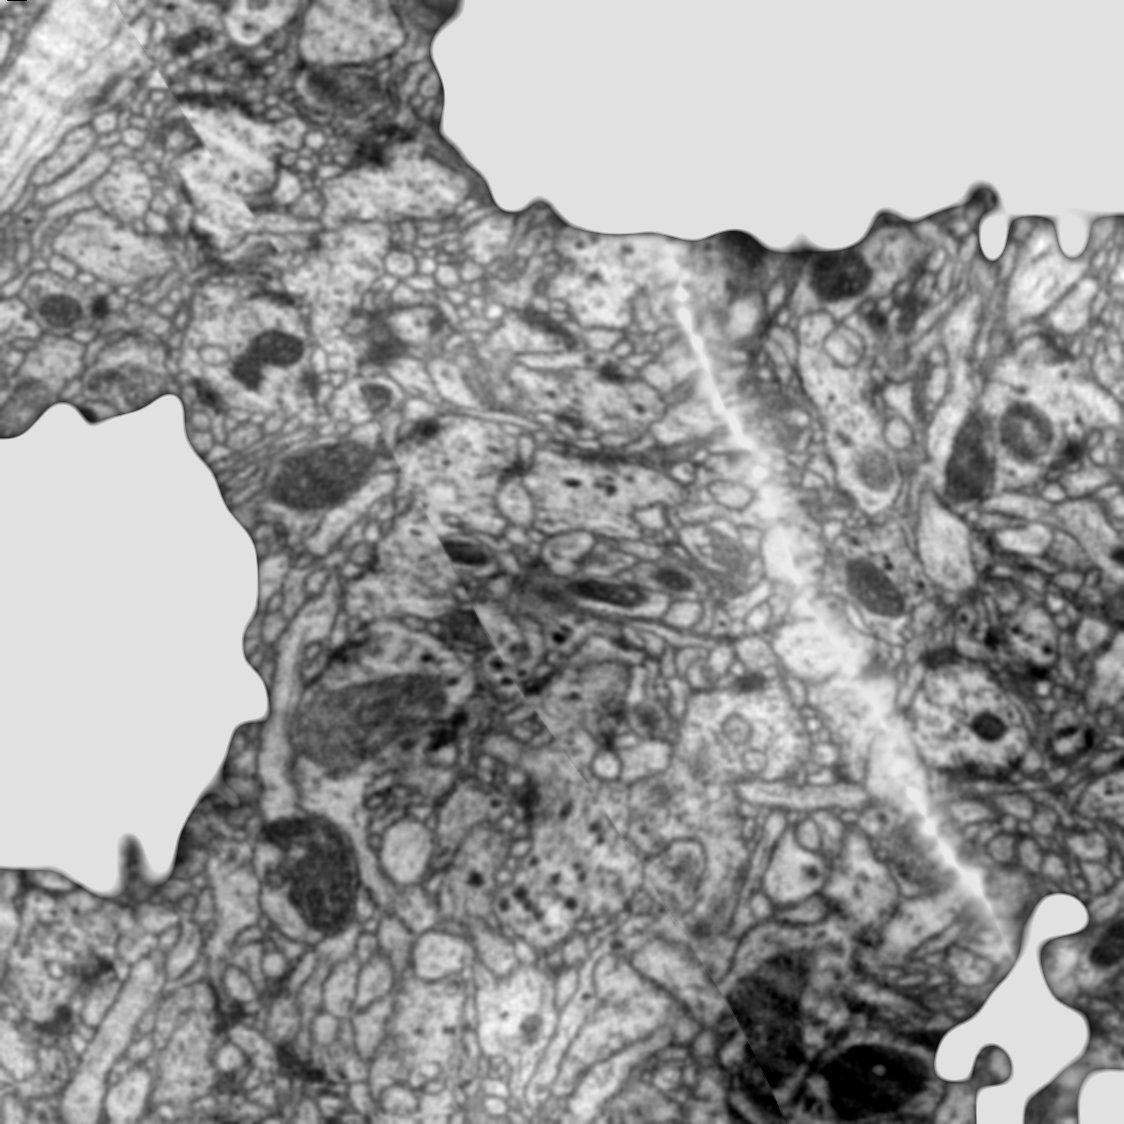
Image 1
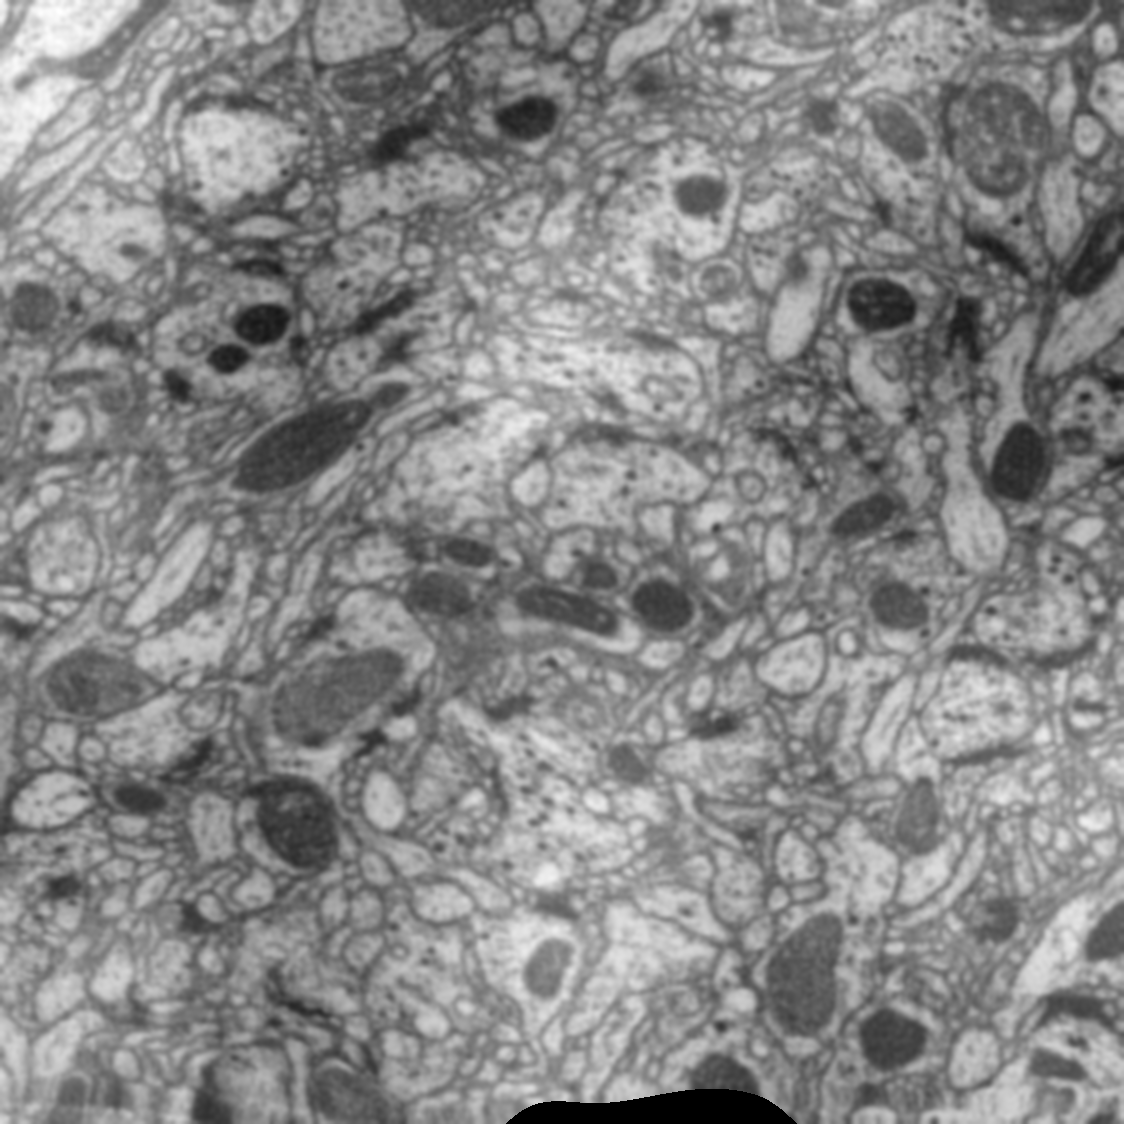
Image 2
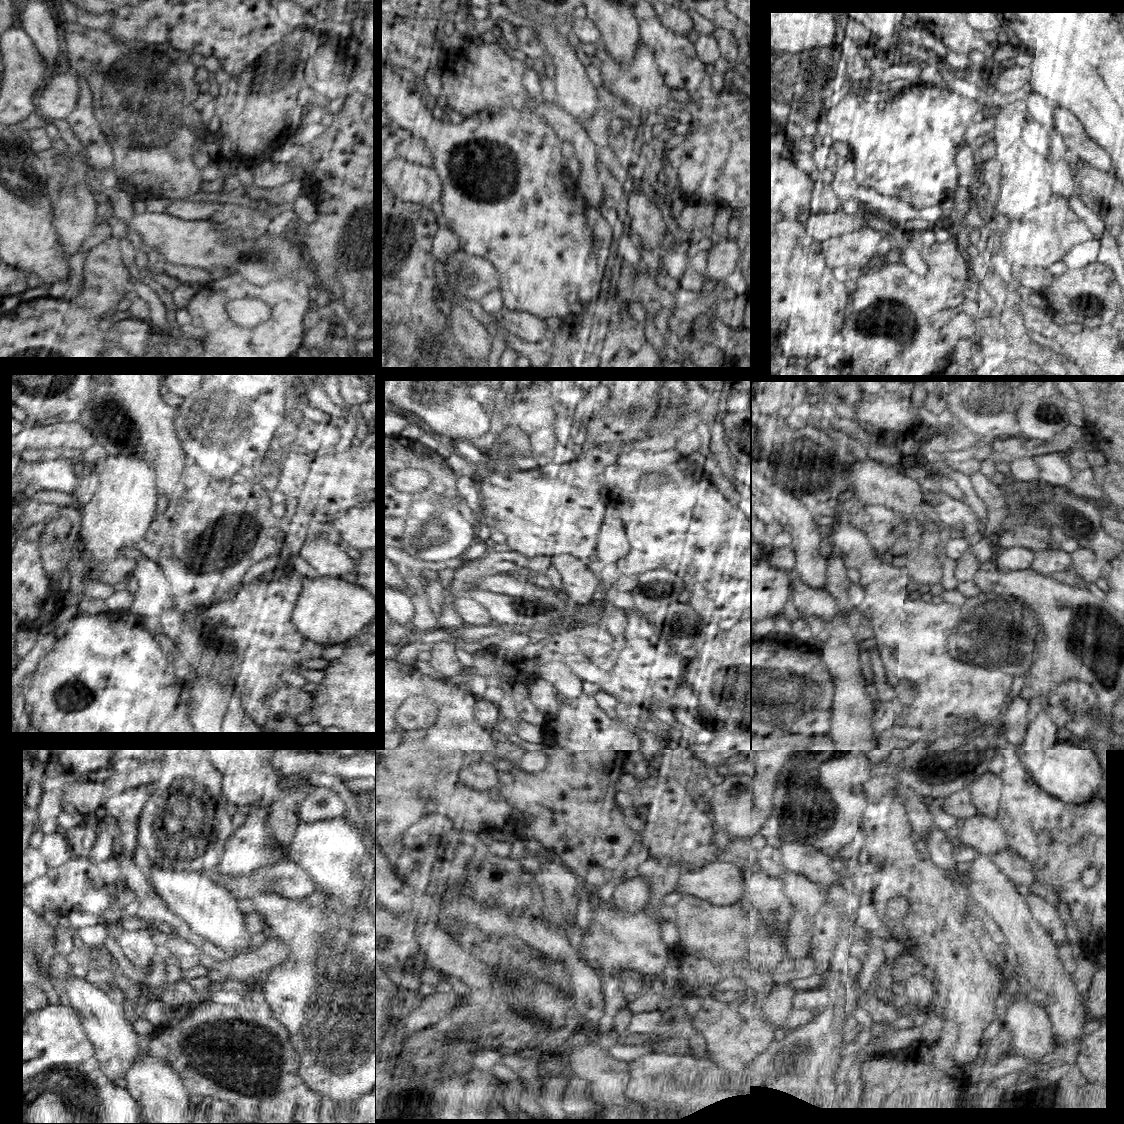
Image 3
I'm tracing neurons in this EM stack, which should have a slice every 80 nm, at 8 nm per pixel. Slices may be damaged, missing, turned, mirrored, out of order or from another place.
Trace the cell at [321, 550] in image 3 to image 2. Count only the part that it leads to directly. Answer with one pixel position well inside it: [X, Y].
[791, 624]

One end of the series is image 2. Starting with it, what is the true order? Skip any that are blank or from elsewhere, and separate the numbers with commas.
2, 1, 3

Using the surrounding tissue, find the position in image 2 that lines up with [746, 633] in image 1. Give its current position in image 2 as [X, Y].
[727, 669]

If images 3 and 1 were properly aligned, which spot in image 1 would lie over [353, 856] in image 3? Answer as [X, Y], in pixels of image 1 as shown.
[772, 886]

